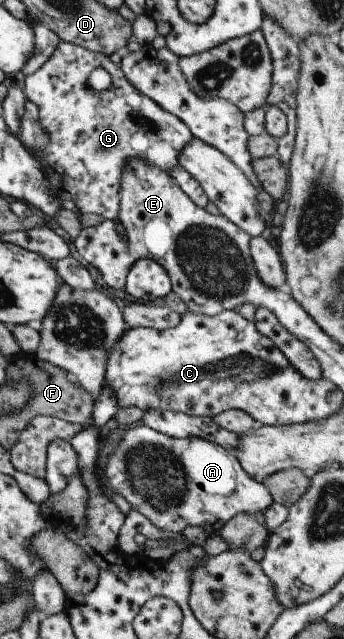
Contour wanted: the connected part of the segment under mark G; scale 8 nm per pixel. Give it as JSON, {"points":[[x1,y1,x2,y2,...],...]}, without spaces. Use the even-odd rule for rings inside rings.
{"points":[[58,43,49,60,37,72,26,75,24,79,24,93,29,101,37,105,39,120,50,138,43,151,33,154,40,160,50,182,50,189,62,208,71,210,79,217,93,212,101,214,105,219,115,219,120,209,120,180,124,164,129,159,142,158,169,172,178,163,181,150,194,137,180,118,141,94,123,74,121,67,107,55,85,47],[95,68,104,68,111,75,109,88,98,91,89,86,89,74]]}

